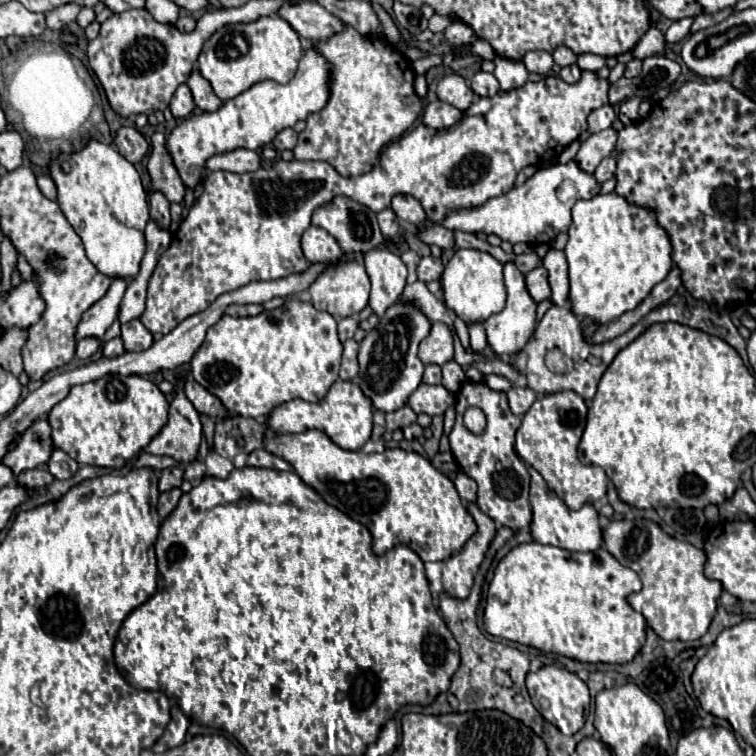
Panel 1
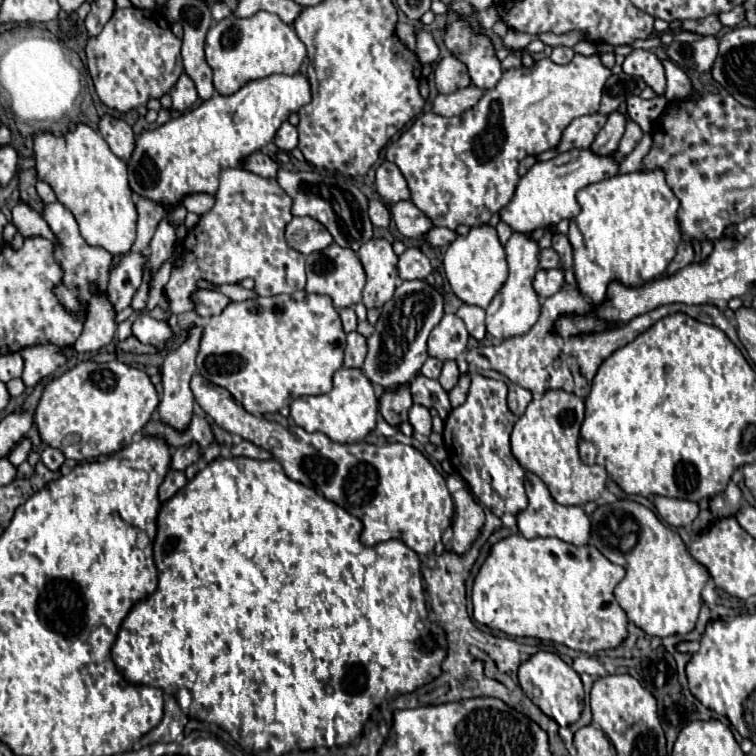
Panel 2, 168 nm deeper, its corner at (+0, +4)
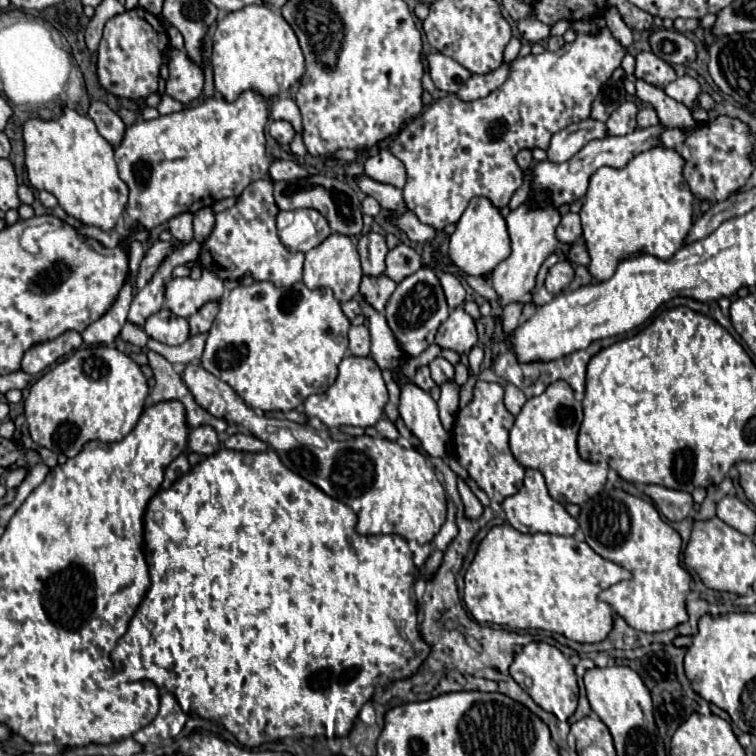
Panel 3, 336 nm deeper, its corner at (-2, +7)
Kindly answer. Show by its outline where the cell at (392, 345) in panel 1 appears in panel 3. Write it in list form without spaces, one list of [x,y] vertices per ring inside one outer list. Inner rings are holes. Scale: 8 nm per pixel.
[[[421,267],[417,273],[405,277],[387,301],[385,317],[407,355],[417,357],[421,351],[425,351],[433,343],[439,325],[449,317],[447,301],[437,275],[429,267]]]

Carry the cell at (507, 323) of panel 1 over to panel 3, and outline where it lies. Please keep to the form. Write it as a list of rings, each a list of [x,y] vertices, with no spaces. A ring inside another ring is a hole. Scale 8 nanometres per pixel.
[[[537,193],[533,199],[525,201],[523,205],[519,205],[517,209],[513,209],[507,215],[507,227],[509,227],[509,235],[511,235],[511,253],[507,259],[503,259],[495,271],[493,271],[493,287],[499,293],[501,305],[513,303],[513,301],[521,301],[521,303],[533,303],[531,297],[531,289],[535,285],[535,277],[539,267],[543,265],[543,261],[555,253],[559,239],[555,235],[555,229],[561,221],[561,215],[557,211],[557,207],[539,207],[539,203],[549,203],[549,193]]]

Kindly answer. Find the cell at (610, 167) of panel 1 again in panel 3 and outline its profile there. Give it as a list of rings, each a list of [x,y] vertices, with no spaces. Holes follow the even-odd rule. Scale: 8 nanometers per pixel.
[[[647,105],[647,107],[641,107],[639,115],[637,115],[637,127],[645,129],[645,127],[651,127],[651,125],[657,125],[659,123],[659,117],[657,117],[657,111]]]

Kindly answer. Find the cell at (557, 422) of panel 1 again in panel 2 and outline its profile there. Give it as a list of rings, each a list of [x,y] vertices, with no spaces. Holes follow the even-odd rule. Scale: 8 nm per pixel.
[[[547,390],[543,398],[531,400],[525,414],[515,422],[511,434],[511,450],[517,462],[537,474],[549,488],[551,496],[565,506],[583,506],[601,496],[607,482],[607,472],[601,466],[581,462],[577,444],[583,422],[585,404],[579,396],[565,390]]]

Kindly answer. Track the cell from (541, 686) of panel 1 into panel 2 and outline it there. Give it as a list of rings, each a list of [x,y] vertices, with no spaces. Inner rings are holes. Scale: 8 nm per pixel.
[[[539,652],[533,654],[527,662],[523,662],[519,666],[519,684],[527,694],[527,698],[537,708],[541,708],[549,718],[553,718],[559,726],[571,726],[583,710],[585,690],[579,674],[553,652]]]

